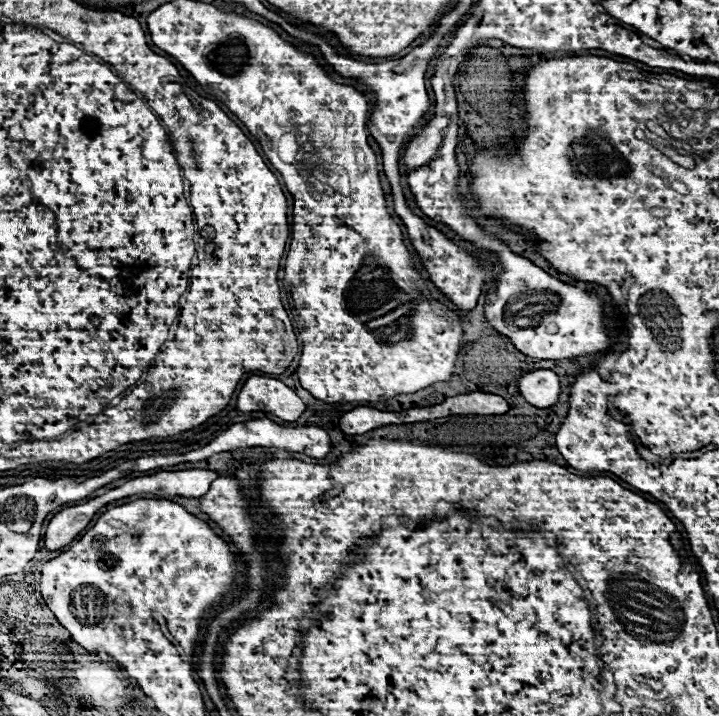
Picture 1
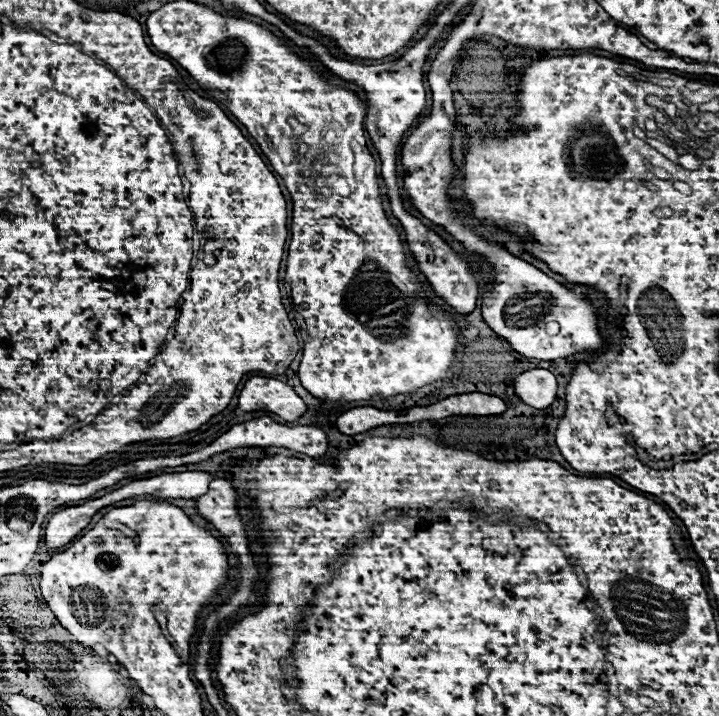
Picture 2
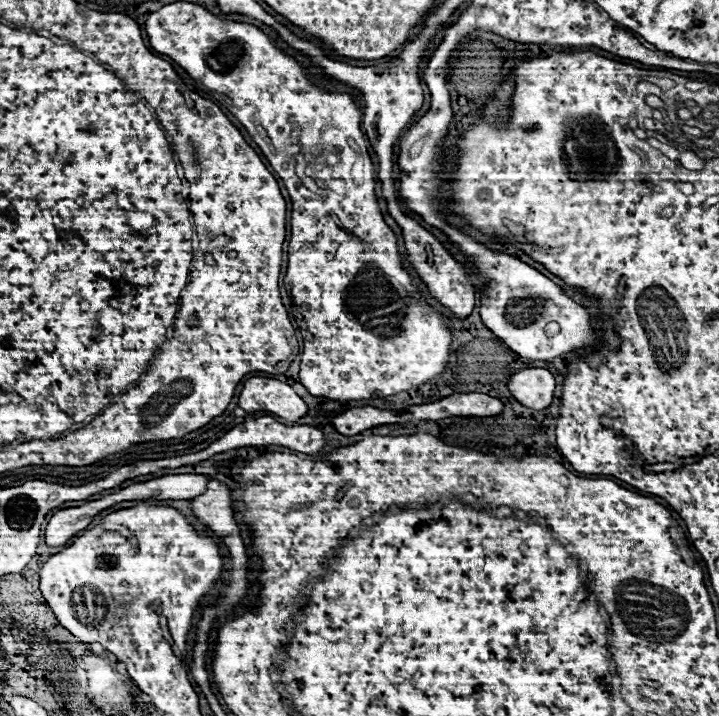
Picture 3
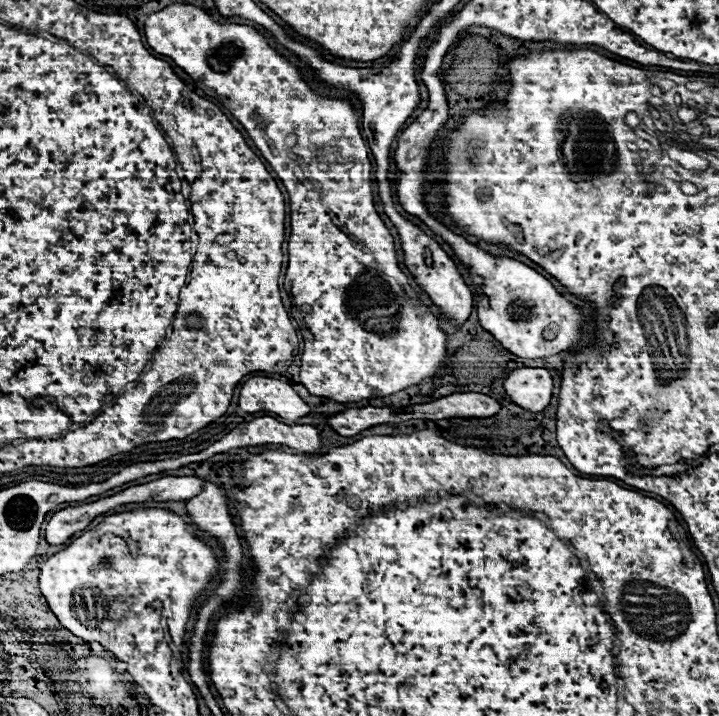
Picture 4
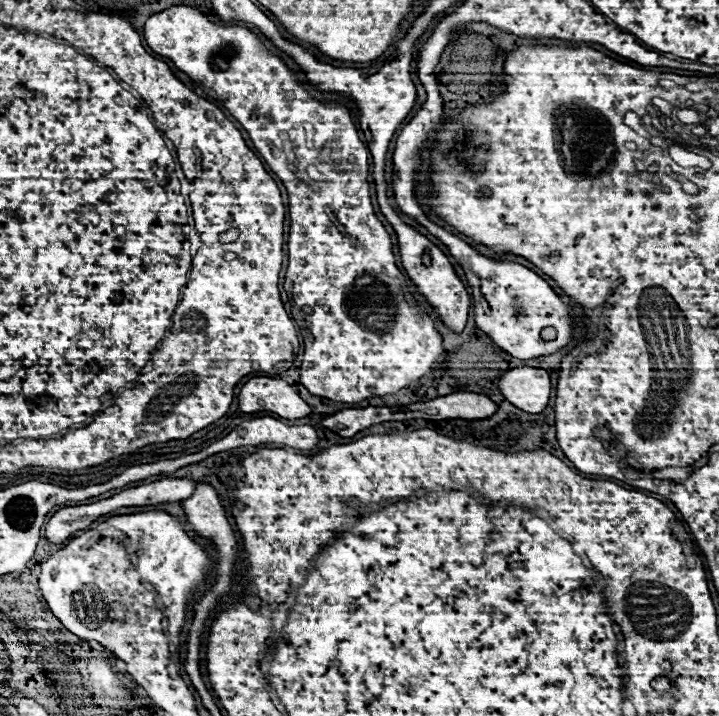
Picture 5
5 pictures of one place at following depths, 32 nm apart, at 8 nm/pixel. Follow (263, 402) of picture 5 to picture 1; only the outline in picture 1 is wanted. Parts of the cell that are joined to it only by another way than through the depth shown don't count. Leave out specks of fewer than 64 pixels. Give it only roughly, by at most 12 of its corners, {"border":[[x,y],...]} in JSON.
{"border":[[250,376],[238,392],[240,412],[270,412],[284,422],[306,410],[280,380]]}

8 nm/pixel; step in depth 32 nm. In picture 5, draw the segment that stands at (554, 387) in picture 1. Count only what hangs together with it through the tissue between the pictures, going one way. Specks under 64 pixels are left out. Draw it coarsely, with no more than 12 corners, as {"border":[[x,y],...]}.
{"border":[[546,370],[504,372],[500,390],[514,406],[540,414],[550,400]]}

